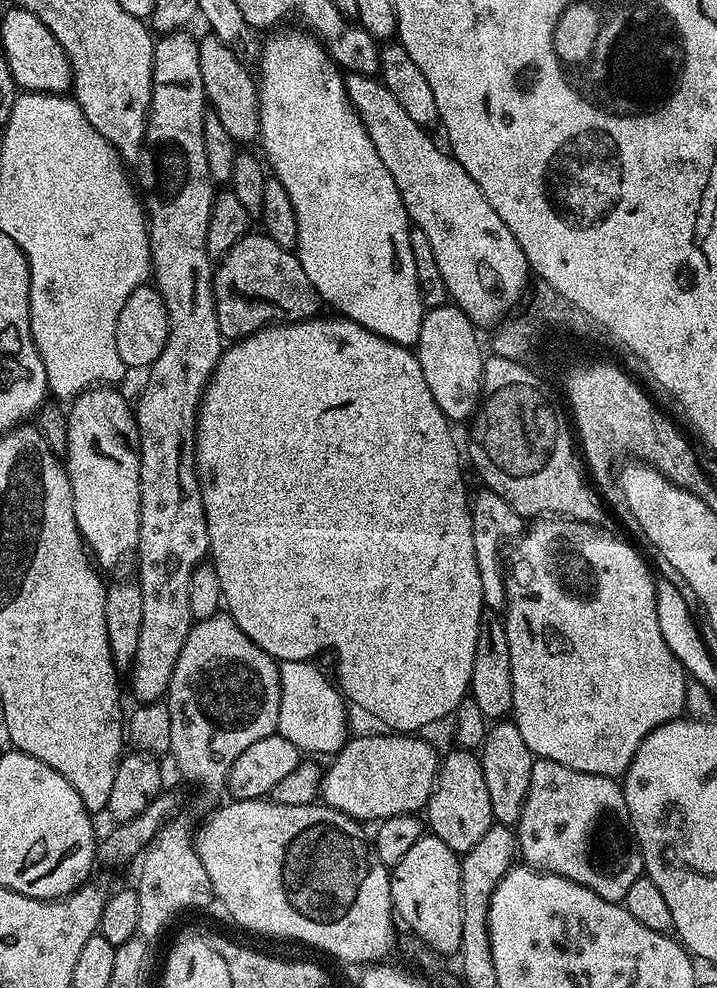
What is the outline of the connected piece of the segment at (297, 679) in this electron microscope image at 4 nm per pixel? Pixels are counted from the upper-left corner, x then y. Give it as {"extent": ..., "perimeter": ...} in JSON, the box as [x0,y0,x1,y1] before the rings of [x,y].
{"extent":[279,660,350,753],"perimeter":[[[285,660],[280,670],[280,722],[279,735],[284,736],[301,753],[339,753],[350,736],[346,700],[339,687],[328,682],[315,668],[315,663],[306,660]]]}

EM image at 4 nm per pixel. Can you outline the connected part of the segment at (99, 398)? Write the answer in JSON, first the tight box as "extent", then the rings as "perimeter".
{"extent":[66,386,140,569],"perimeter":[[[116,386],[88,388],[71,401],[72,409],[66,412],[66,467],[74,494],[78,530],[89,553],[101,569],[118,567],[123,562],[124,555],[131,548],[133,551],[140,539],[140,432],[136,429],[133,405],[130,400],[128,404],[127,398],[118,389]]]}

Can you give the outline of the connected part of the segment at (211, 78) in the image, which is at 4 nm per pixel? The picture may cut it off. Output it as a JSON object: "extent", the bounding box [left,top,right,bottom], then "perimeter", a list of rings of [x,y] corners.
{"extent":[198,34,260,142],"perimeter":[[[213,34],[200,36],[198,43],[198,62],[202,70],[204,95],[211,111],[226,128],[226,134],[233,142],[240,140],[255,141],[260,135],[260,103],[258,101],[258,84],[244,73],[240,60],[231,52],[229,45]]]}

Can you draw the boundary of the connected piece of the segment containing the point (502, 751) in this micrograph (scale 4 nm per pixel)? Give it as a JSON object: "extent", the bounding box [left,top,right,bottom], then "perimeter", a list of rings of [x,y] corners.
{"extent":[479,718,534,826],"perimeter":[[[508,718],[493,723],[486,734],[479,757],[482,774],[486,778],[486,790],[490,790],[493,821],[509,826],[519,824],[522,806],[530,790],[530,774],[534,757],[532,751],[526,746],[518,726]]]}

